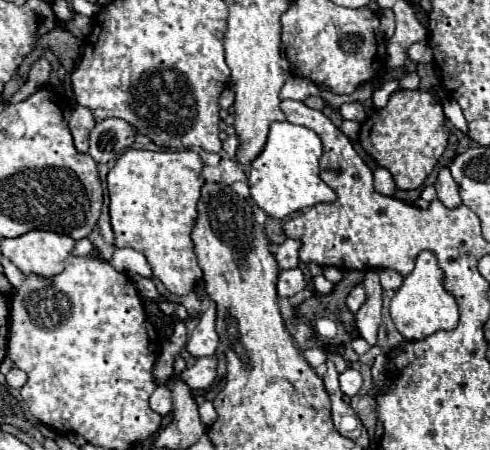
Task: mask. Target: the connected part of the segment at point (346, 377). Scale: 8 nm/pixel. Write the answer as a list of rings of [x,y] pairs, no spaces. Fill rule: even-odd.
[[[346,368],[346,372],[340,374],[340,390],[346,394],[346,396],[356,396],[358,390],[362,388],[362,376],[358,370],[354,368]]]

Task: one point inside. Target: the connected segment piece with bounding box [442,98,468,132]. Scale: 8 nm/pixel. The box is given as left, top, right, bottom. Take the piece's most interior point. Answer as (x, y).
(451, 109)

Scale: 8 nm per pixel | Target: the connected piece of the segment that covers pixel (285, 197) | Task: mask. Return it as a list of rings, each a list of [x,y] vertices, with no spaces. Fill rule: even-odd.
[[[274,122],[262,154],[248,166],[248,184],[254,202],[272,218],[286,218],[302,208],[334,202],[336,192],[320,180],[322,140],[310,128],[290,122]]]

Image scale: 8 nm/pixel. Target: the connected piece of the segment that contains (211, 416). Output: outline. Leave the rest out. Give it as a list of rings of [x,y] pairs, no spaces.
[[[212,402],[200,404],[200,418],[202,418],[202,424],[206,424],[206,426],[210,426],[216,420],[216,410],[214,410]]]

